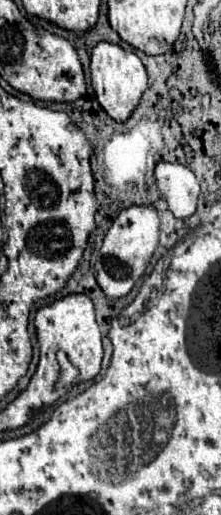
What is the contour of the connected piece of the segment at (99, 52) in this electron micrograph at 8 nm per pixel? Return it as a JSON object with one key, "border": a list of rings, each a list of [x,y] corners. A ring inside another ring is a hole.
{"border":[[[99,42],[91,52],[91,86],[101,108],[117,122],[125,122],[137,108],[143,90],[147,88],[147,72],[137,54],[123,50],[111,42]]]}

